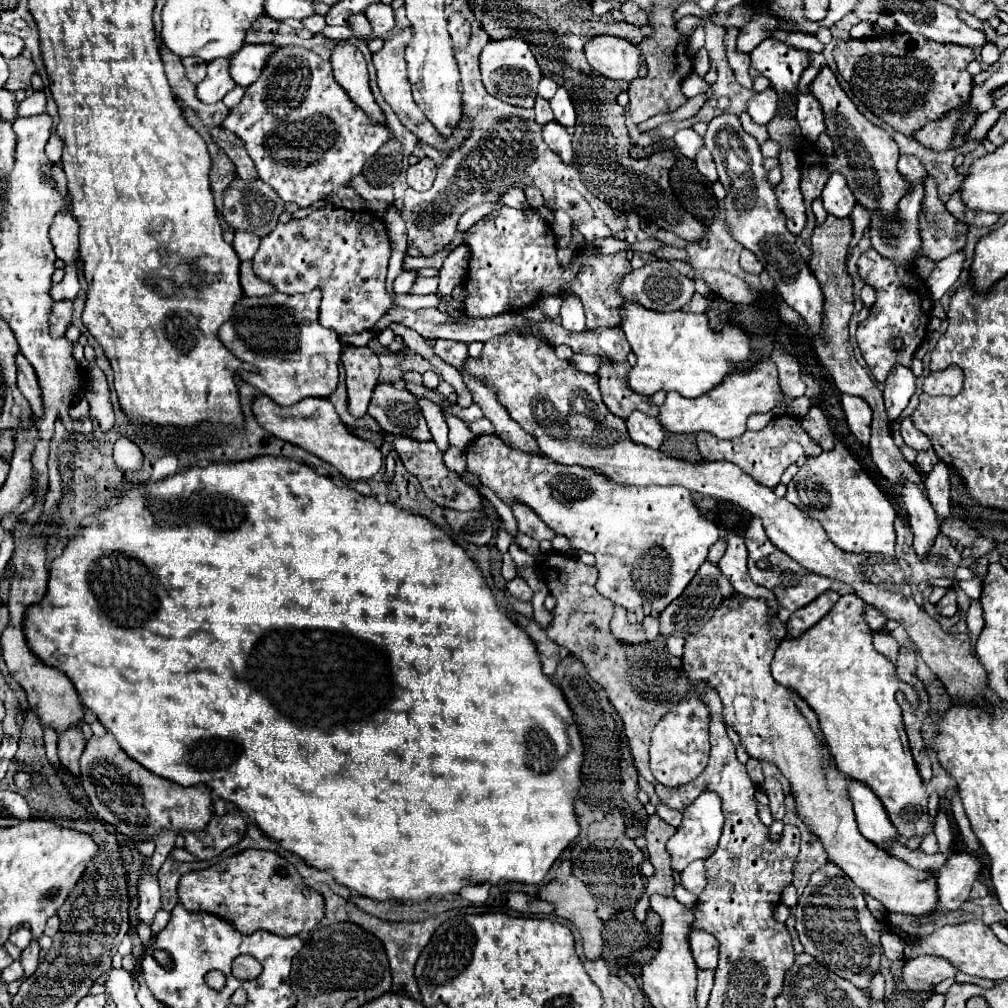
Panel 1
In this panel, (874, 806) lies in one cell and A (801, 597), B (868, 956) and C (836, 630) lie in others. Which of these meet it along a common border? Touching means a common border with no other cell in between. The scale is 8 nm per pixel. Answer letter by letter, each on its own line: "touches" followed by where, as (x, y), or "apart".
A: apart
B: apart
C: touches (880, 803)

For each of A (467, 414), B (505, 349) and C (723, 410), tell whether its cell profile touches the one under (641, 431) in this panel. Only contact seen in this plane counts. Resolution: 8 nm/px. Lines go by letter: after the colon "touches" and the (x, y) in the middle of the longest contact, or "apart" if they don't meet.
A: apart
B: touches (637, 443)
C: touches (661, 423)

